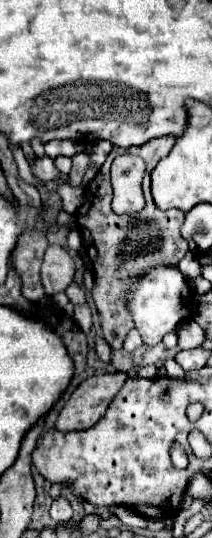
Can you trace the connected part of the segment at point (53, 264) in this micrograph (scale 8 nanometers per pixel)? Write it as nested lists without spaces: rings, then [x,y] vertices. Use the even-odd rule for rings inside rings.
[[[53,244],[45,250],[43,266],[41,266],[41,282],[45,286],[47,296],[53,296],[65,290],[75,276],[75,262],[67,254],[65,248]]]

